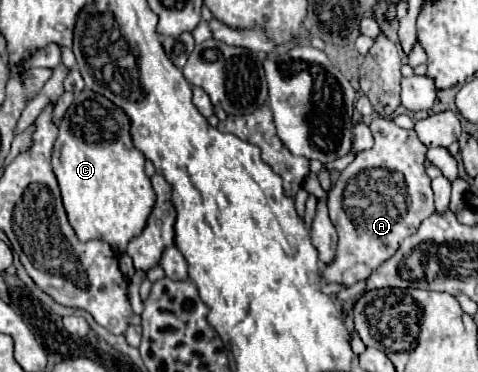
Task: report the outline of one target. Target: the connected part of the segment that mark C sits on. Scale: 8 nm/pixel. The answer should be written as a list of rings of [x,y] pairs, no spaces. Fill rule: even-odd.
[[[84,89],[76,95],[74,103],[68,107],[58,129],[60,133],[54,145],[52,165],[58,179],[62,203],[68,213],[68,221],[76,231],[76,237],[80,241],[100,239],[110,243],[110,247],[114,247],[116,253],[124,253],[128,241],[144,231],[152,207],[156,203],[156,193],[152,191],[150,179],[144,173],[146,157],[142,155],[142,151],[134,147],[130,137],[128,115],[104,95]]]

